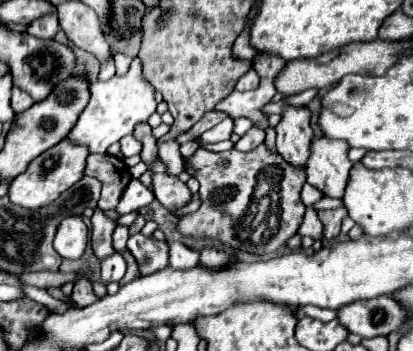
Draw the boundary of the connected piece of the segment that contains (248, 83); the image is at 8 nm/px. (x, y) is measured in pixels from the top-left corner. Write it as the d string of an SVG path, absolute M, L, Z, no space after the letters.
M251 69L249 73L245 73L245 75L237 81L235 89L237 89L237 91L249 91L249 89L255 89L257 85L259 85L259 75Z

